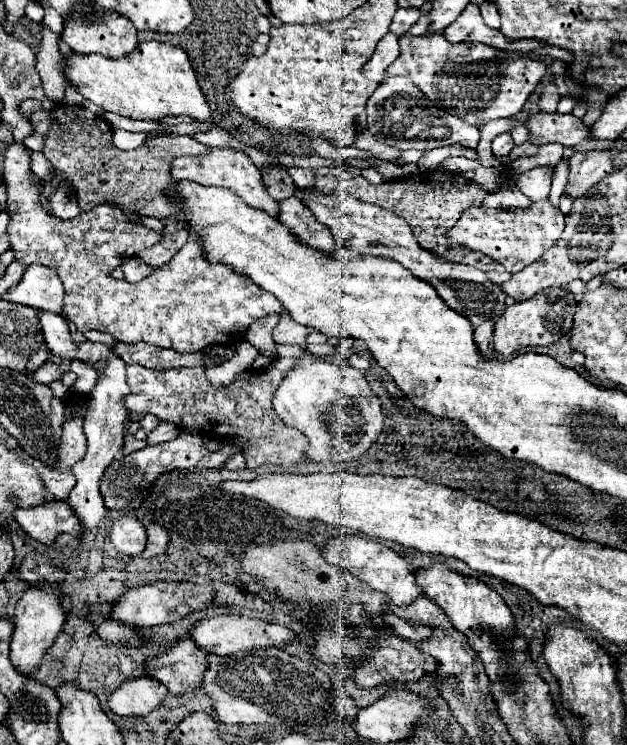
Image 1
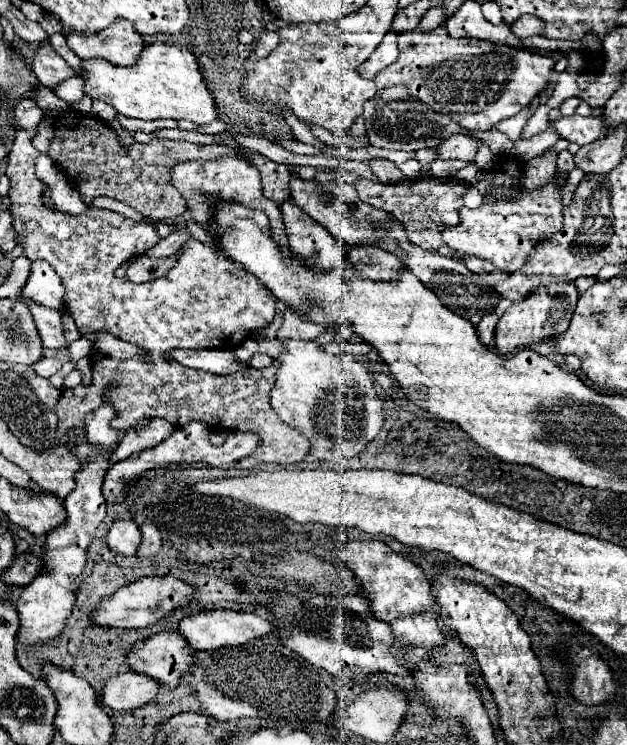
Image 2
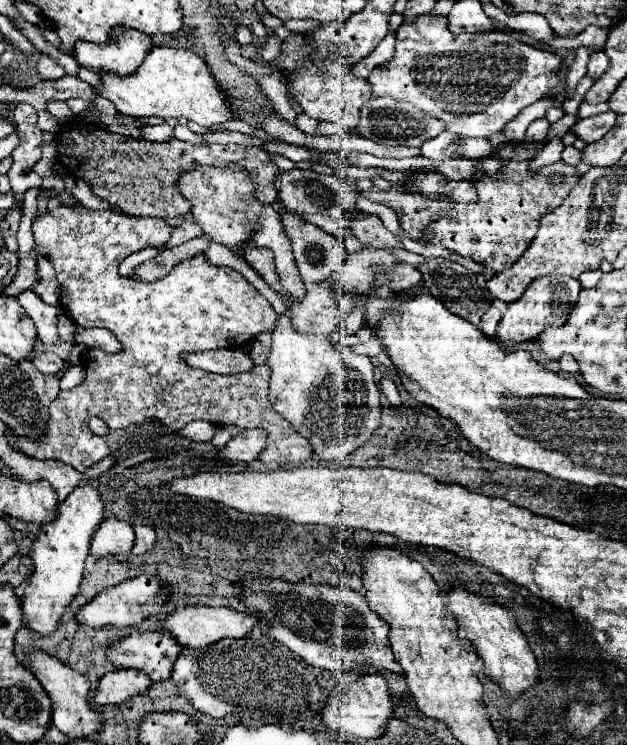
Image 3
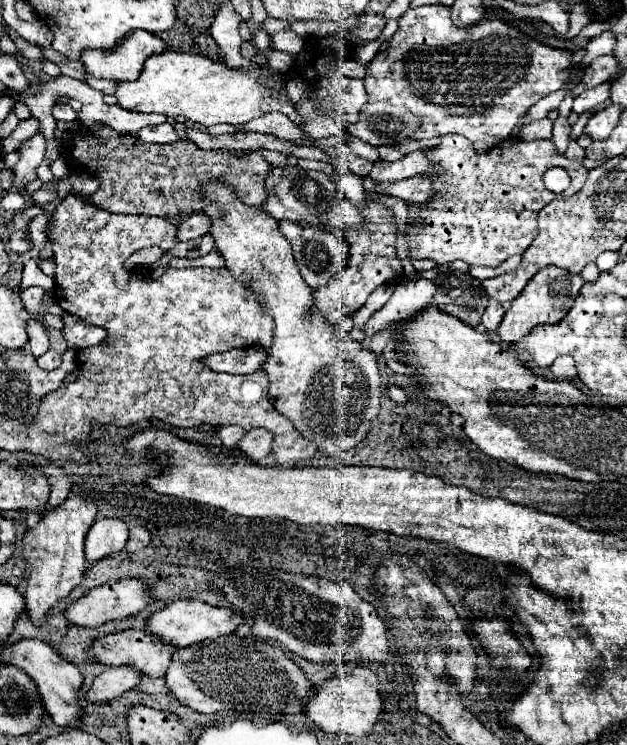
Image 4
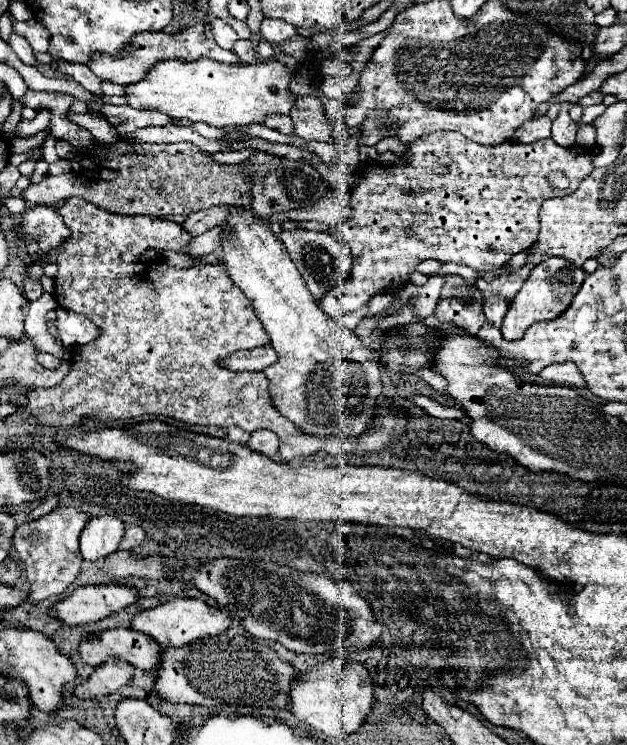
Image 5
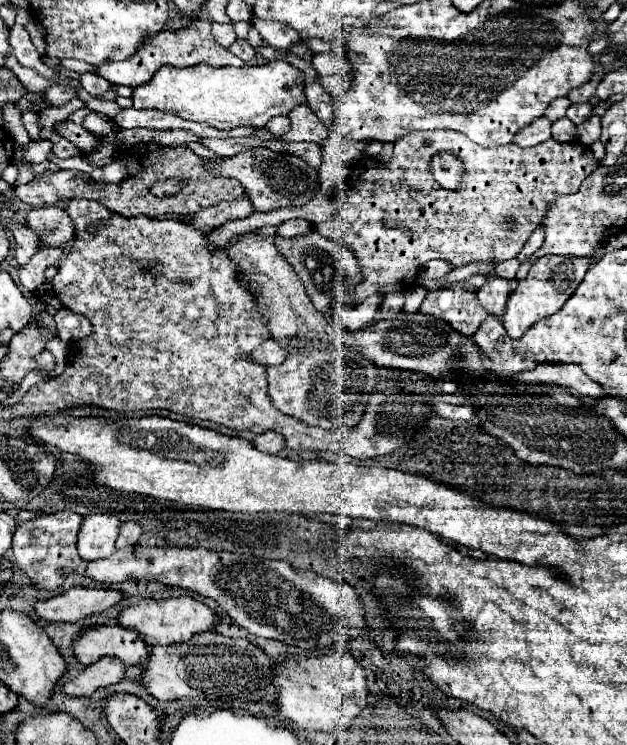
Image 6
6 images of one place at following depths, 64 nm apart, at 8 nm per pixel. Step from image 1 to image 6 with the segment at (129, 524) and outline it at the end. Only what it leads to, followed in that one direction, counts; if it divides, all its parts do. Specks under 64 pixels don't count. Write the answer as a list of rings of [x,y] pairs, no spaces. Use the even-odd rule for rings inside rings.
[[[110,514],[86,516],[78,534],[78,552],[82,560],[102,560],[114,552],[114,542],[122,522]]]

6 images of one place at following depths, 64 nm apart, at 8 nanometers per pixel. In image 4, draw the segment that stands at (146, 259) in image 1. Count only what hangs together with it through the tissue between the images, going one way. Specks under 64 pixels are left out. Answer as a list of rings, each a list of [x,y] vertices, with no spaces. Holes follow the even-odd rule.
[[[196,212],[196,214],[190,214],[188,218],[184,218],[178,224],[176,238],[180,242],[186,242],[186,240],[192,240],[192,238],[204,236],[206,232],[208,232],[208,220],[204,220],[204,216],[200,216],[200,212]]]

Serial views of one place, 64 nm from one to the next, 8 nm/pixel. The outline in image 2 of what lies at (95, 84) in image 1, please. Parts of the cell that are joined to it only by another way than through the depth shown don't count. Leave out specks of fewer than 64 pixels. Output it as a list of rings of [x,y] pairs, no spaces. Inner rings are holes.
[[[164,42],[146,44],[132,66],[114,66],[102,58],[84,60],[82,78],[84,92],[92,100],[102,100],[128,118],[184,118],[196,124],[208,124],[218,118],[216,104],[212,104],[212,94],[200,76],[200,68],[194,56],[188,52],[188,48],[182,46],[168,46]]]

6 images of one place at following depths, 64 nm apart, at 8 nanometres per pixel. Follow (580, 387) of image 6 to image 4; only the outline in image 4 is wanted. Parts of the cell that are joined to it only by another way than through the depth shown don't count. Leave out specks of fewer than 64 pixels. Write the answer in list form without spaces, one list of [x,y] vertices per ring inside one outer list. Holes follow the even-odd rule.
[[[560,356],[550,368],[548,374],[558,380],[574,380],[576,378],[576,364],[570,356]]]

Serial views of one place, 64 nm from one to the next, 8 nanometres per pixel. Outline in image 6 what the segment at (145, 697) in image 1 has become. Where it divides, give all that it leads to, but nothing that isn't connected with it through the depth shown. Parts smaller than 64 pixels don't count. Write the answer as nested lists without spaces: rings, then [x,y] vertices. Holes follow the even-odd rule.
[[[104,658],[88,666],[78,678],[66,682],[64,692],[68,696],[92,696],[98,688],[118,684],[126,676],[126,666],[116,658]]]

